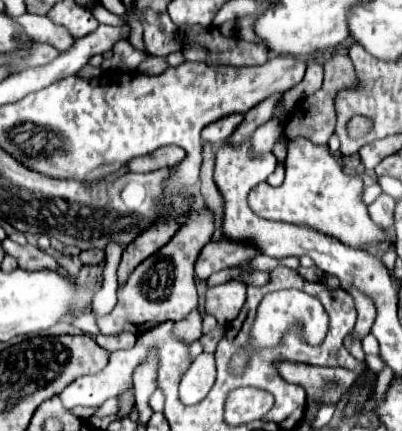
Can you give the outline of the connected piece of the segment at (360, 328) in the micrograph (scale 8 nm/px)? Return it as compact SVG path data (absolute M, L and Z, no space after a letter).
M348 289L348 293L352 295L354 303L356 303L356 311L358 311L358 321L356 321L356 327L354 331L360 333L360 337L368 335L370 333L370 327L376 319L376 309L374 309L374 303L372 299L368 299L364 293L360 293L358 289Z

